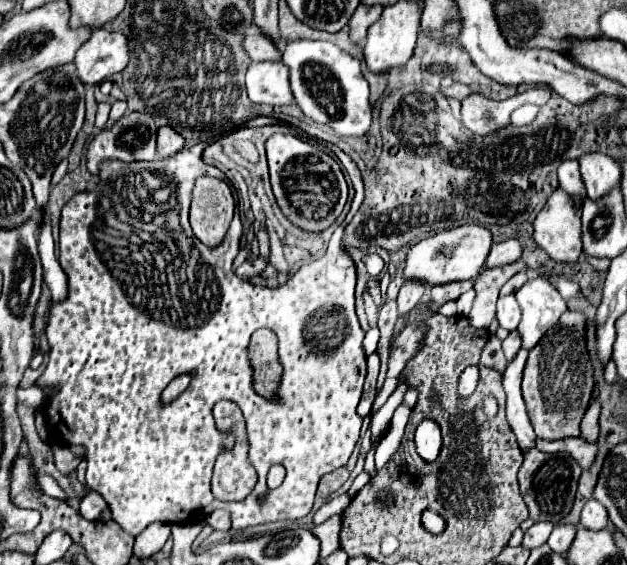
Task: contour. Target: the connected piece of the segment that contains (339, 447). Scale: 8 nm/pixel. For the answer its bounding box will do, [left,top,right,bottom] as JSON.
[35,144,367,537]

